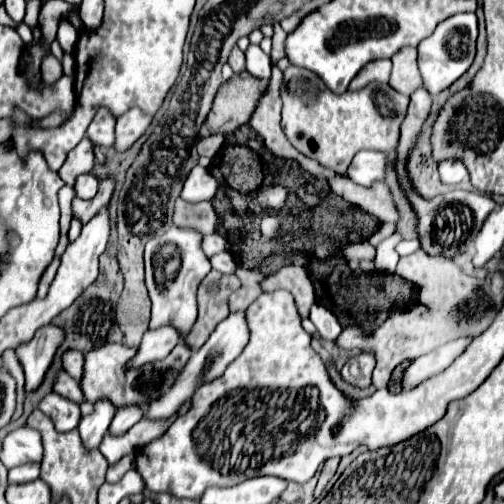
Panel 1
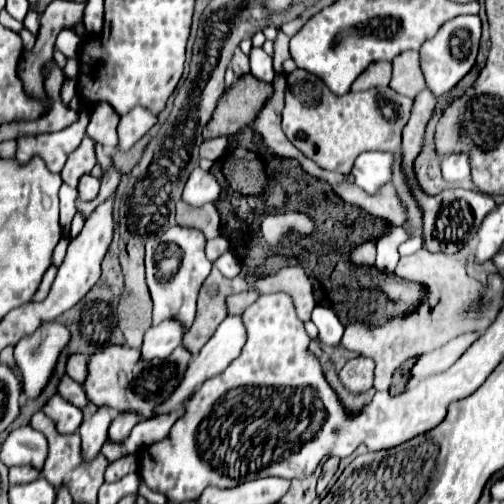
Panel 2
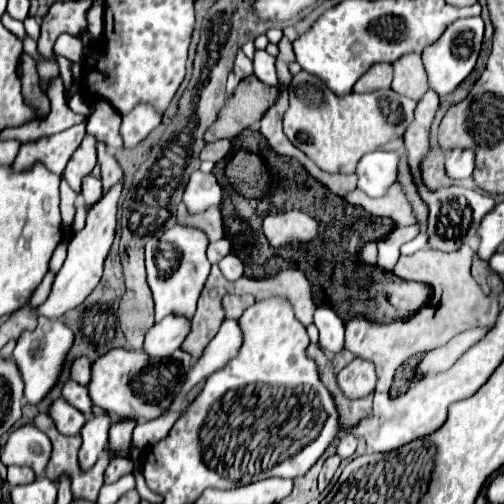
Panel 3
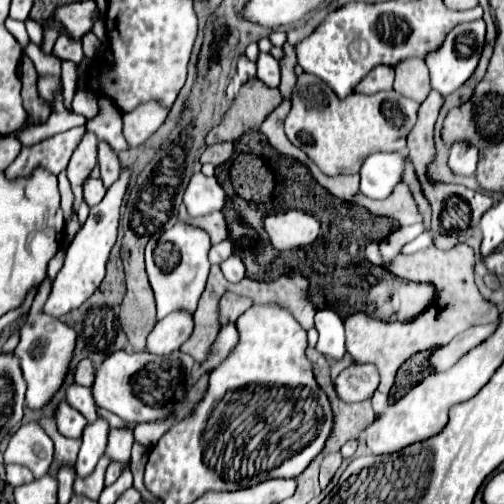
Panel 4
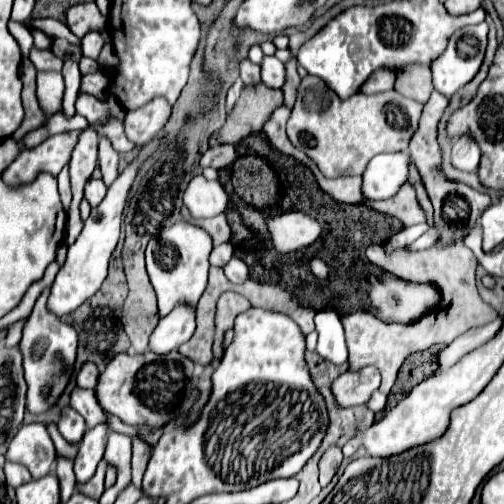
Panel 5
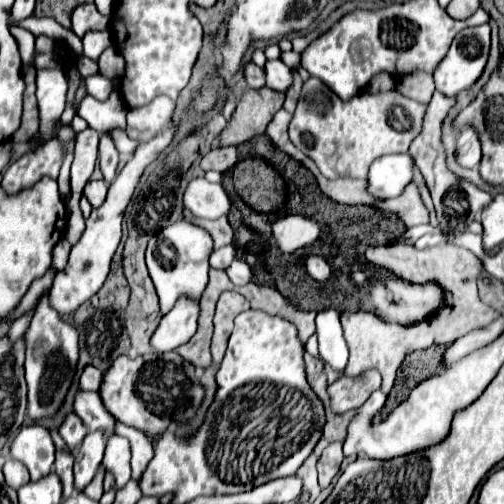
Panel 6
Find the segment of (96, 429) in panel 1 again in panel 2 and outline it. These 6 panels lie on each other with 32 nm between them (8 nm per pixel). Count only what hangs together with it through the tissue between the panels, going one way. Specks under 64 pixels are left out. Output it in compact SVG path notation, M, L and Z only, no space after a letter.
M98 406L96 414L82 420L78 434L82 438L84 456L88 456L88 460L100 452L102 444L108 438L108 426L112 420L114 420L114 412L108 406Z

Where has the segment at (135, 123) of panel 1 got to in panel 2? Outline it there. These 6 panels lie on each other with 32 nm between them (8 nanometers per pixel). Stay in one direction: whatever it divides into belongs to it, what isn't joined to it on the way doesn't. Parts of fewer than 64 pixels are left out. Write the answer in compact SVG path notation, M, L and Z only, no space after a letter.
M132 108L128 114L120 116L118 148L130 150L154 124L156 124L156 116L150 114L146 108Z

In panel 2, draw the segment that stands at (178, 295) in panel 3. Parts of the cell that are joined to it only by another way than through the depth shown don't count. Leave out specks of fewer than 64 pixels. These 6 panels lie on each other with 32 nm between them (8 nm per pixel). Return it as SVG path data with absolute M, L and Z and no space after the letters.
M172 226L168 232L164 232L162 236L154 236L146 242L146 254L148 254L148 266L146 266L146 278L160 278L158 276L158 268L152 260L152 248L180 248L180 268L176 270L176 274L168 280L168 290L166 284L148 284L150 288L150 296L154 302L154 312L152 312L152 326L164 322L164 320L176 320L180 322L186 330L192 326L194 316L196 316L196 296L200 290L200 284L206 280L212 264L210 260L204 256L204 234L200 230L194 228L182 228L182 226Z

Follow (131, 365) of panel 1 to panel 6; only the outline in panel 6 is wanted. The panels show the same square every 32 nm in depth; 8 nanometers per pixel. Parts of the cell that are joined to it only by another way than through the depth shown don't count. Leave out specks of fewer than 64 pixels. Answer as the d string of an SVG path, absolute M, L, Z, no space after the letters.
M180 298L176 306L160 320L156 332L150 338L154 352L164 354L172 352L178 346L186 344L198 328L198 302Z

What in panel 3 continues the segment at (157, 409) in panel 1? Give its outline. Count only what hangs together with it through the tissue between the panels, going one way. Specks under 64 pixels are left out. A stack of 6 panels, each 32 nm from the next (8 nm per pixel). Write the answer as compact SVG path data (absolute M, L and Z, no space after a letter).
M226 318L222 322L220 330L216 332L216 336L204 348L202 356L192 364L192 368L186 374L186 380L182 384L182 390L176 394L176 398L186 396L196 384L206 380L208 376L212 376L220 368L224 368L238 354L240 346L242 346L242 328L240 328L238 320Z

